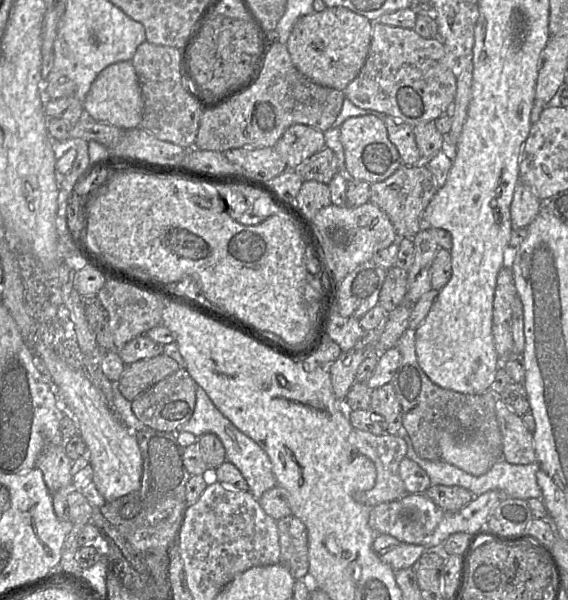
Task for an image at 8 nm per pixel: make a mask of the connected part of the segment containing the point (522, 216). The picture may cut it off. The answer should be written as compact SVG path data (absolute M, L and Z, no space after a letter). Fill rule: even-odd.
M519 183L514 191L510 206L512 228L527 228L541 211L541 200L530 187Z

